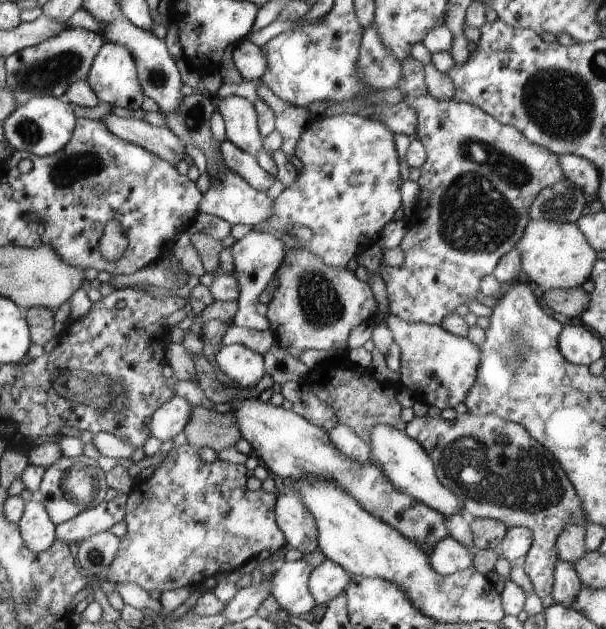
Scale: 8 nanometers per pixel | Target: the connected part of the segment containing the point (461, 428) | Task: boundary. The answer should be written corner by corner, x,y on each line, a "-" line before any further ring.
473,413
457,415
452,420
442,417
415,417
404,430
407,436
420,441
421,446
433,459
439,480
456,492
464,501
463,516
468,519
490,518
504,522
511,527
525,527
532,532
533,544
521,566
528,574
534,593
543,598
554,589
554,566
558,552
556,542
563,529
569,525
587,524
582,500
559,461
545,445
535,440
524,425
506,421
494,414
480,417

